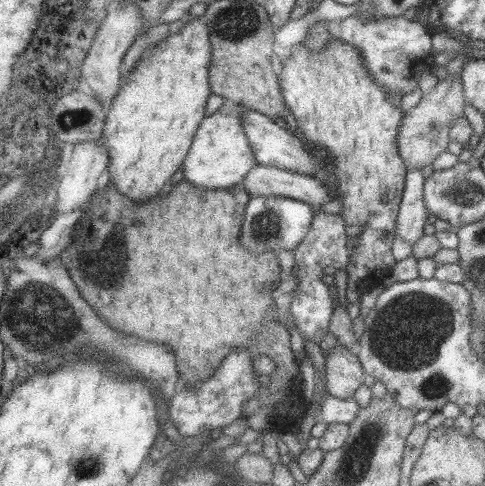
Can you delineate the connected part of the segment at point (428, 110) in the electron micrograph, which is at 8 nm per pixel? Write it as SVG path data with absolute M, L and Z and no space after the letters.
M458 74L448 75L438 81L426 96L423 96L411 110L403 113L394 136L396 154L404 162L407 169L419 169L431 164L433 159L446 149L450 141L449 127L463 114L464 95L461 78Z

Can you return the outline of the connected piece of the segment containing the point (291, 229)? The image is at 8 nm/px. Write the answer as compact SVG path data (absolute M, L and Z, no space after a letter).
M253 196L245 205L238 243L251 254L263 254L278 248L292 250L307 235L314 213L306 202L283 196Z

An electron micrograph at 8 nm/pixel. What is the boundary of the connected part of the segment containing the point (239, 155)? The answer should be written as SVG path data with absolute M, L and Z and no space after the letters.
M226 101L211 116L203 117L182 162L182 180L199 188L229 189L241 182L244 174L257 164L238 121L241 111L238 103Z

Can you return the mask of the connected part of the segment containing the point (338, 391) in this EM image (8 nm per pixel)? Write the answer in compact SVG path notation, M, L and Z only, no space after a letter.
M345 345L335 346L324 355L324 387L335 398L353 398L353 392L363 384L361 368L356 351Z

